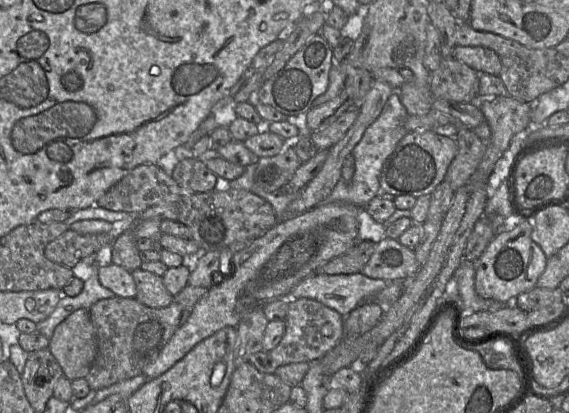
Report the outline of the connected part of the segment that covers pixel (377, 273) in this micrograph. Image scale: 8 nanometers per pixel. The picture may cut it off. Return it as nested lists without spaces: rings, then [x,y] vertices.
[[[387,237],[375,244],[375,251],[362,273],[369,278],[391,282],[406,280],[418,269],[415,251]]]

